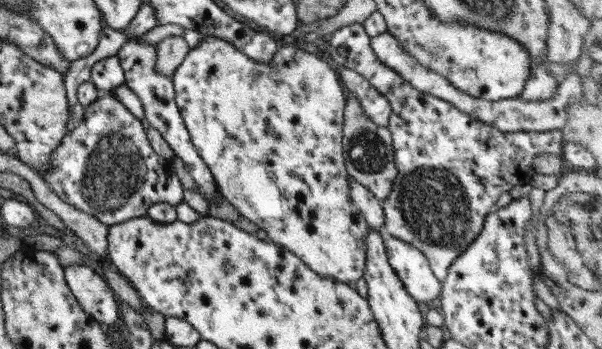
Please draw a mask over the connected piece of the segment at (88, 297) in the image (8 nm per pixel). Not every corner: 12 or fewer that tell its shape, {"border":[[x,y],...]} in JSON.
{"border":[[89,265],[64,267],[82,309],[108,326],[118,320],[118,297]]}

